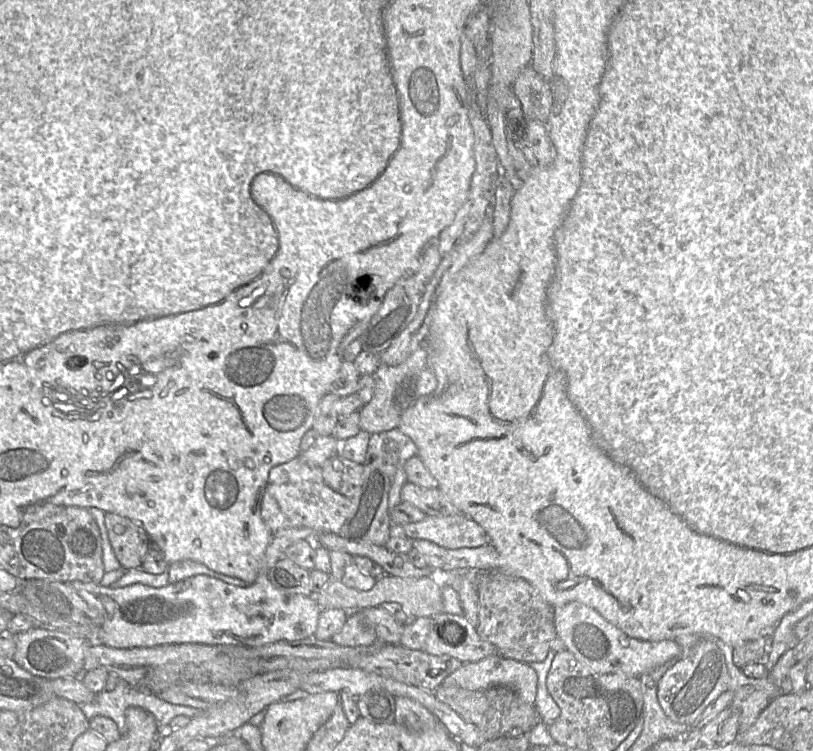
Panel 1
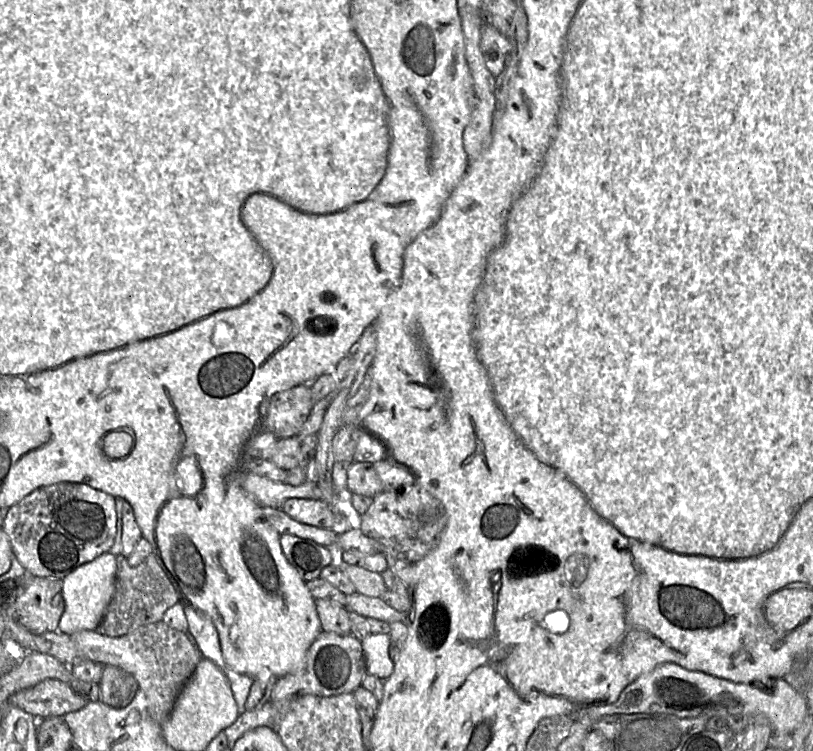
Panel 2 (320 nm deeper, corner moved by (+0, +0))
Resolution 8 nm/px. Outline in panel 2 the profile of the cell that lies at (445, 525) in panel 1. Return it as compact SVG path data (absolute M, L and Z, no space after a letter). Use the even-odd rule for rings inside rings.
M415 483L400 490L384 490L374 496L369 509L360 516L359 529L376 540L390 560L415 563L436 547L447 522L448 515L443 504Z

